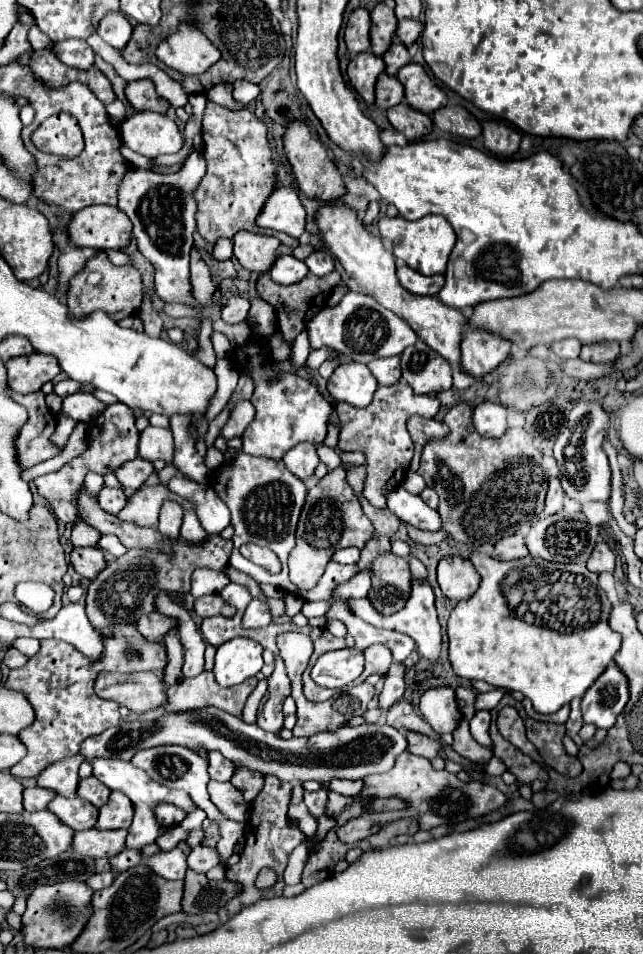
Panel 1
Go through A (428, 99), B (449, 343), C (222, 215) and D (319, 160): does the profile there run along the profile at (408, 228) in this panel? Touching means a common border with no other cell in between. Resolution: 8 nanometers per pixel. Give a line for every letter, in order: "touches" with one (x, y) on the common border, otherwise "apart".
A: apart
B: touches (392, 254)
C: apart
D: apart

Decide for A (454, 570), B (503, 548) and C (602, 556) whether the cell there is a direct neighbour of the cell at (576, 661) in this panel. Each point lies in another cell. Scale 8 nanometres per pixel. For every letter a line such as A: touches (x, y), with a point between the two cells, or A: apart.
A: touches (479, 582)
B: touches (506, 560)
C: touches (589, 569)

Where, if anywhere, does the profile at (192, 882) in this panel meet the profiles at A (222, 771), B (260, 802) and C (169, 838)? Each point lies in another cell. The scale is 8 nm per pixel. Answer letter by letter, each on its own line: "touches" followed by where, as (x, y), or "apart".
A: apart
B: touches (236, 881)
C: apart

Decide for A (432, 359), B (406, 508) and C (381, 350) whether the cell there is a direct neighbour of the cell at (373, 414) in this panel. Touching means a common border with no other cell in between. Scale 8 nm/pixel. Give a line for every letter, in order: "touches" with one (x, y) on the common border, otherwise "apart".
A: touches (413, 390)
B: touches (392, 491)
C: apart

